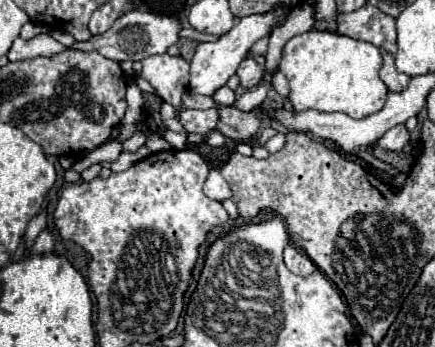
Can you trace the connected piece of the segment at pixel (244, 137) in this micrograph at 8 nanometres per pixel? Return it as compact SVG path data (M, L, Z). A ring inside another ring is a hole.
M221 107L219 109L219 121L217 121L217 131L221 131L225 137L237 141L237 143L247 143L259 129L259 117L251 111L237 111L235 107Z

